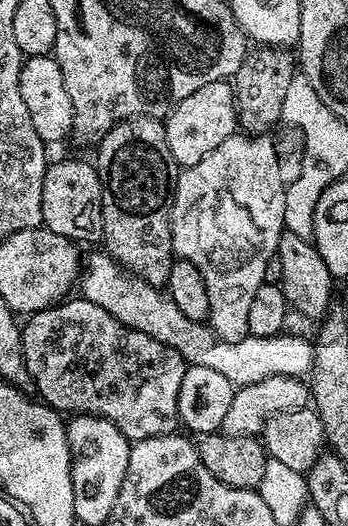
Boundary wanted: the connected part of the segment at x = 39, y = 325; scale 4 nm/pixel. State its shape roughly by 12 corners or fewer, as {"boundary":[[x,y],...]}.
{"boundary":[[82,298],[22,325],[38,399],[129,441],[180,427],[188,368]]}

